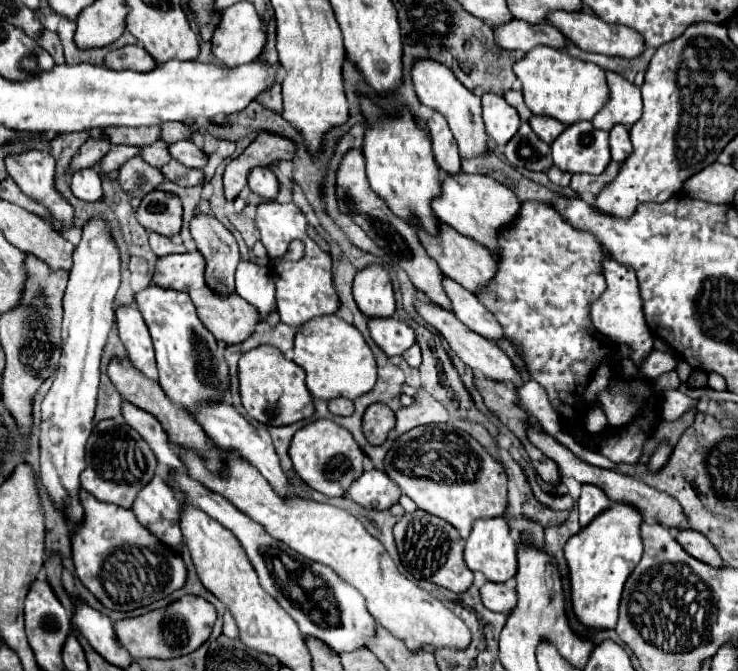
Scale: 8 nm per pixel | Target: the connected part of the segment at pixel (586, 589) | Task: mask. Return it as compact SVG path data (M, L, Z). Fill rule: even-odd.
M613 503L607 511L597 515L593 523L573 535L565 549L565 563L571 581L571 607L581 625L591 631L613 629L619 617L619 601L627 577L633 573L643 555L639 525L643 517L625 503Z

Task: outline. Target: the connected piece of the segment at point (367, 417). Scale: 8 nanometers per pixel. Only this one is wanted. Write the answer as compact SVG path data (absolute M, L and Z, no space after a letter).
M375 403L367 407L363 415L363 435L371 445L383 445L393 427L395 413L385 403Z

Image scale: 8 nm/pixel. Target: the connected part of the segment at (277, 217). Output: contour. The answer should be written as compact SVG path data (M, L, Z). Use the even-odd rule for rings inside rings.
M261 203L257 207L255 223L261 233L259 239L273 261L285 255L287 245L293 239L301 239L303 243L311 241L307 235L307 219L295 203Z

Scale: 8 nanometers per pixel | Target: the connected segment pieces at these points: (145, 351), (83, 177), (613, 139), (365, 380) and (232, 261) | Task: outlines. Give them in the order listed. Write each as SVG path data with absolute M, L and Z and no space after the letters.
M135 305L119 307L117 309L117 327L119 337L127 349L129 361L135 369L139 369L149 379L157 381L157 365L153 359L153 343L151 335L141 319L141 311Z
M81 169L71 177L71 191L81 201L87 201L87 203L99 201L103 195L101 177L97 175L95 169Z
M617 125L609 131L609 145L611 145L611 159L623 163L631 151L631 139L625 125Z
M323 315L303 323L295 333L293 361L307 373L307 389L317 399L357 399L371 391L377 381L375 357L355 325L345 323L337 315Z
M209 215L193 217L191 237L197 243L197 251L205 257L205 285L217 295L233 295L235 269L241 259L235 237Z

